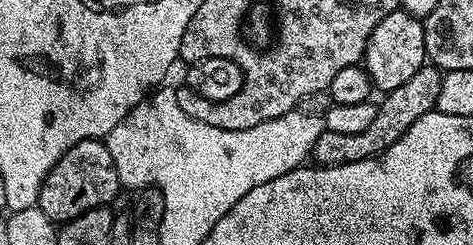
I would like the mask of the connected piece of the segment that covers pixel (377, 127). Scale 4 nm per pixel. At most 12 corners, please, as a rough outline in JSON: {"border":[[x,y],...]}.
{"border":[[422,66],[377,103],[364,132],[323,129],[319,166],[382,154],[437,107],[443,71]]}

